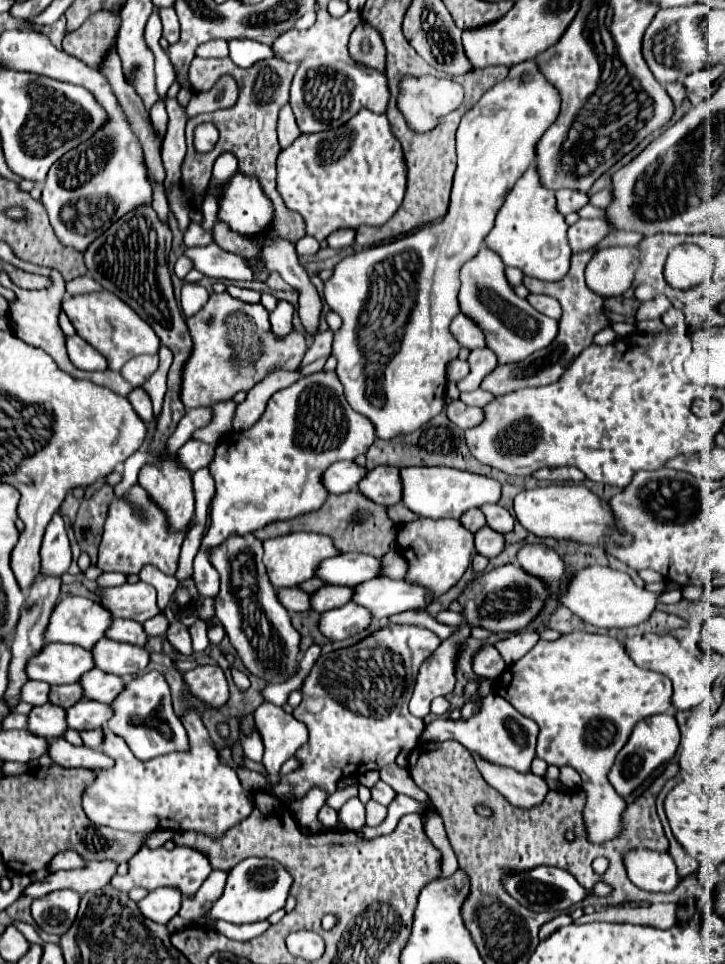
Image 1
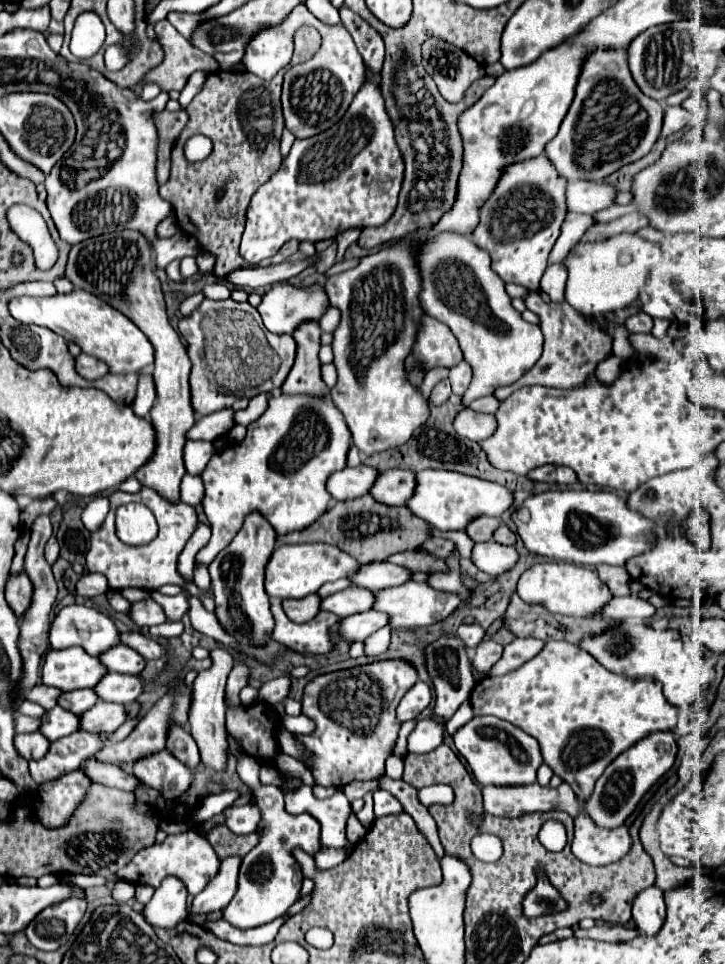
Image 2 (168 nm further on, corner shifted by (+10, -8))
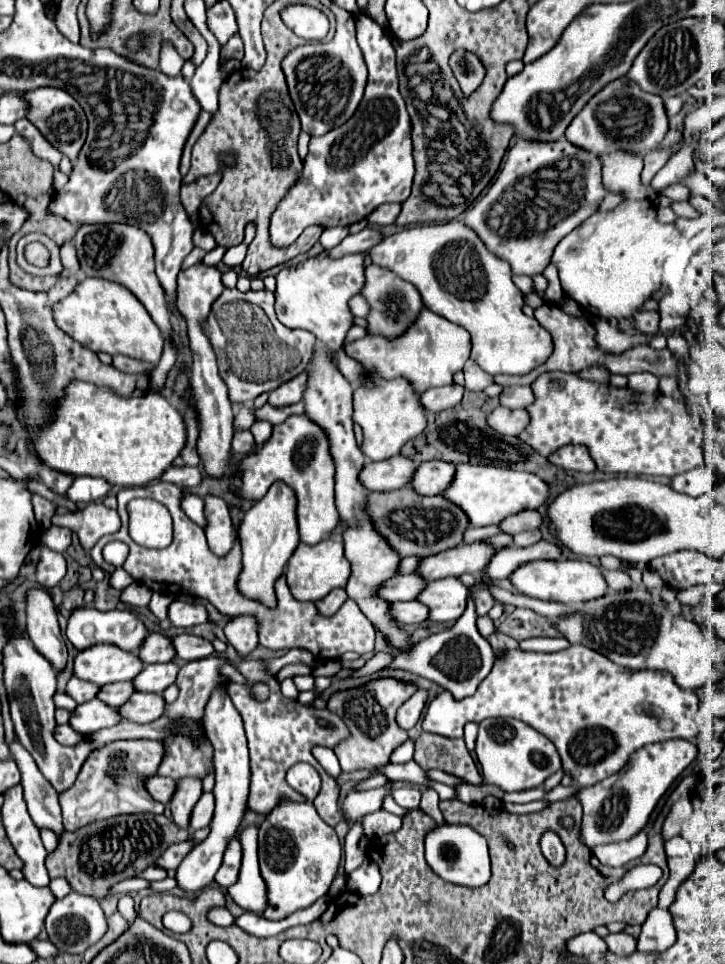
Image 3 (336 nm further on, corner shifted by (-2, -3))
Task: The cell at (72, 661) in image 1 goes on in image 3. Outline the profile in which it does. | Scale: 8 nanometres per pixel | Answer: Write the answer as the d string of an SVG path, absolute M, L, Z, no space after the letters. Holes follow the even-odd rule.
M95 644L75 658L75 676L93 684L113 684L121 680L133 680L141 670L143 662L133 652L123 652L111 644Z

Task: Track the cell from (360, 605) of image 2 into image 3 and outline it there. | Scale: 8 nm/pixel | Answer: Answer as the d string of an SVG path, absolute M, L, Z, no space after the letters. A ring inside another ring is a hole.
M419 574L395 576L383 584L379 596L383 596L389 602L415 600L419 596L419 592L423 592L425 586L427 586L427 580L423 580Z

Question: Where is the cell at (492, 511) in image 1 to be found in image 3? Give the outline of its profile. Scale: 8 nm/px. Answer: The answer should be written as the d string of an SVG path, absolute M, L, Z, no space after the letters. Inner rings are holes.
M535 530L535 532L521 532L521 534L515 534L513 538L515 538L515 546L525 548L525 546L531 546L531 544L539 542L541 540L541 532L539 530Z

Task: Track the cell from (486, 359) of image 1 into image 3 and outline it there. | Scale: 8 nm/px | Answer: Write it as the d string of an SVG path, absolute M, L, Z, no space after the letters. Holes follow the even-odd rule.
M467 360L465 368L463 368L463 374L465 374L465 388L467 390L481 392L481 390L485 390L487 386L493 384L491 374L487 374L485 370L481 370L473 360Z

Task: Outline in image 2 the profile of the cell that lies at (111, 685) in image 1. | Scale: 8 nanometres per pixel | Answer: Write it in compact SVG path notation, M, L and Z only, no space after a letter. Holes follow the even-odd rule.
M107 673L107 677L103 677L103 681L99 681L99 685L95 685L93 689L95 689L95 695L99 697L99 701L129 705L141 695L141 681L135 675Z

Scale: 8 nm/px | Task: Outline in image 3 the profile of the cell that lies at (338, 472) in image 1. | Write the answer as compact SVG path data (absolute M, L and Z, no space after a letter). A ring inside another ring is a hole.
M397 454L381 462L365 464L359 478L369 490L379 490L379 492L399 490L411 484L411 476L415 474L415 468L417 464L411 458Z

